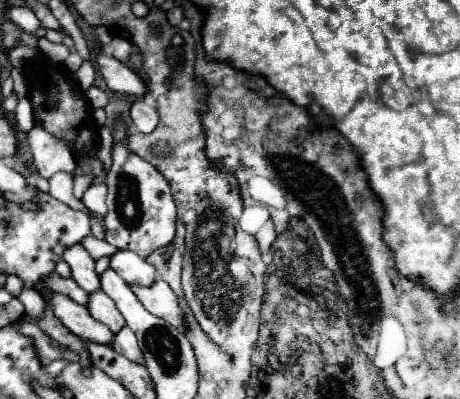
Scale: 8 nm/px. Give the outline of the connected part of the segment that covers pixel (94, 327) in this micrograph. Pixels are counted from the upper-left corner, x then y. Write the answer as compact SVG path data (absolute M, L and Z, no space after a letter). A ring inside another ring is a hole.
M41 290L41 294L49 294L51 292L51 306L55 316L79 338L93 342L93 344L103 344L103 346L111 346L113 344L113 332L97 322L89 310L85 306L79 306L77 302L73 302L69 296L57 294L53 290Z

